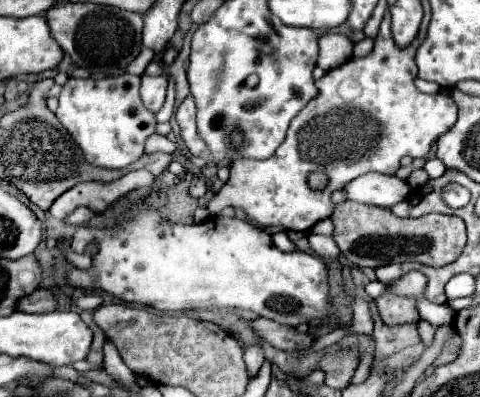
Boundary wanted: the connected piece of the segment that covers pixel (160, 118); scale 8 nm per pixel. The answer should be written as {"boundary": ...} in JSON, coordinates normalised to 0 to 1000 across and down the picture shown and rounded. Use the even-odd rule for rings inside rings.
{"boundary":[[[354,202],[350,207],[350,242],[346,242],[346,257],[342,267],[333,272],[333,282],[325,282],[325,307],[350,307],[363,287],[363,207]]]}

